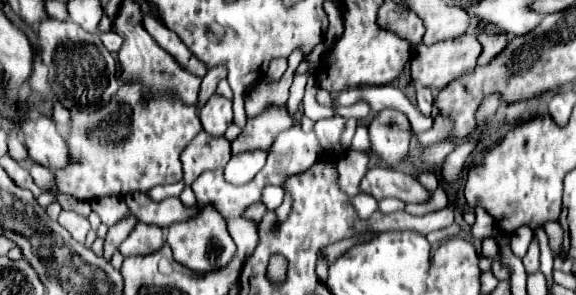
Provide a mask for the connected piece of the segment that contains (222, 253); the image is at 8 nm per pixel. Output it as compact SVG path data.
M205 206L201 210L201 214L193 220L177 222L177 224L169 226L167 244L171 246L173 258L177 262L181 262L189 270L201 272L201 274L213 272L217 268L225 268L225 264L229 264L229 260L235 256L235 242L231 240L229 232L227 232L225 218L221 218L221 214L213 206Z

